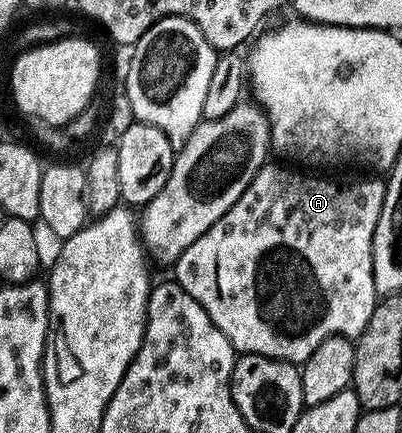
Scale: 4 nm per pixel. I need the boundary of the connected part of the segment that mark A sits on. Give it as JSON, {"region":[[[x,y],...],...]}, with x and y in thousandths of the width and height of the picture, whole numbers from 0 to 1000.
{"region":[[[662,379],[624,416],[624,425],[565,480],[565,490],[475,573],[465,573],[438,598],[440,635],[435,649],[495,700],[525,730],[525,739],[570,781],[582,811],[600,818],[652,818],[667,827],[692,827],[697,836],[754,841],[816,781],[851,778],[886,785],[898,778],[923,739],[928,716],[943,695],[943,672],[928,644],[928,547],[953,490],[958,460],[958,420],[938,411],[898,411],[891,420],[836,420],[828,411],[786,411],[779,402],[746,402],[739,393],[716,393],[709,383]]]}

